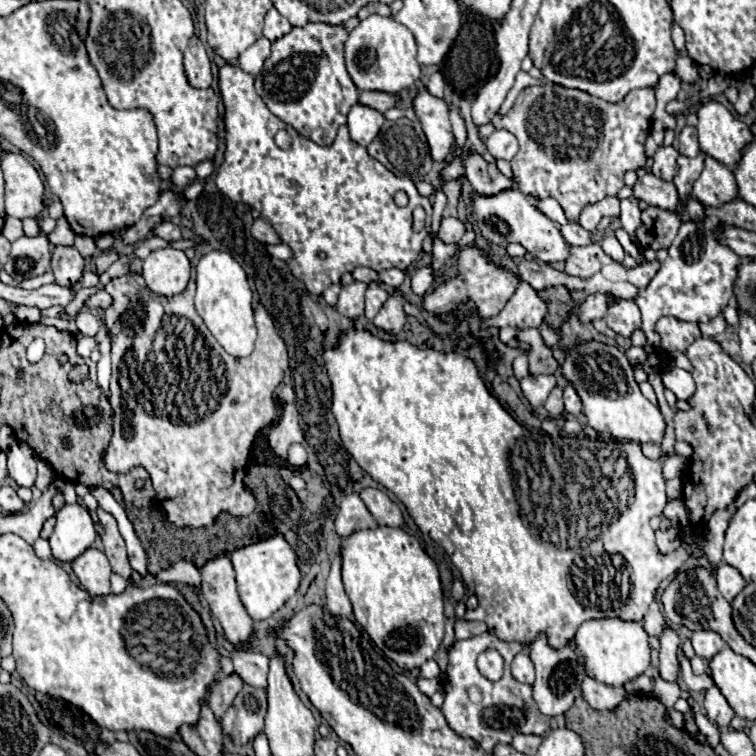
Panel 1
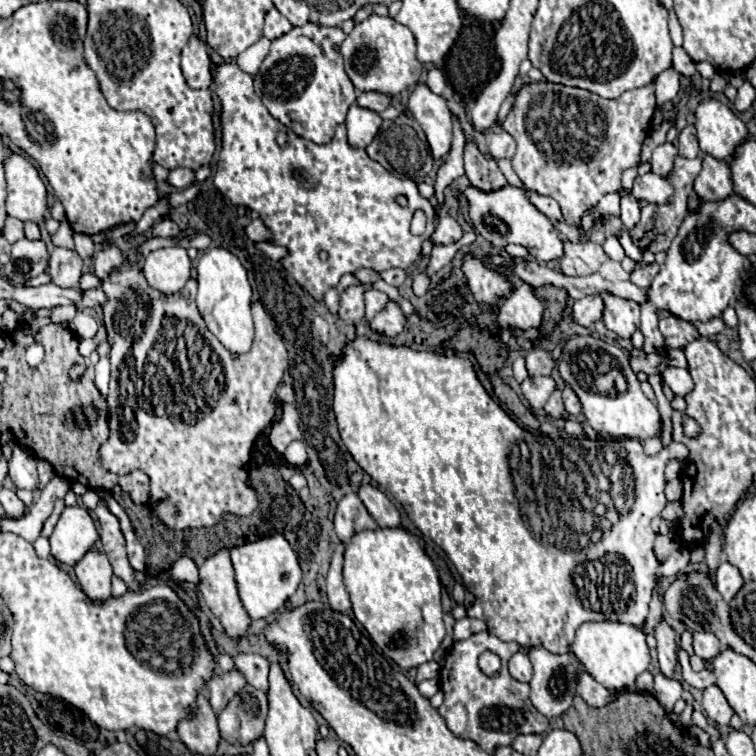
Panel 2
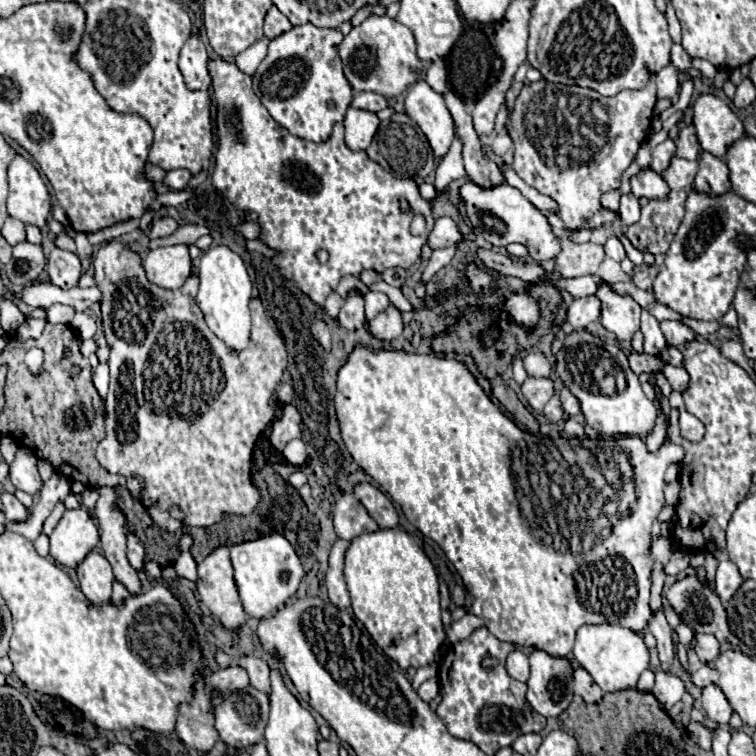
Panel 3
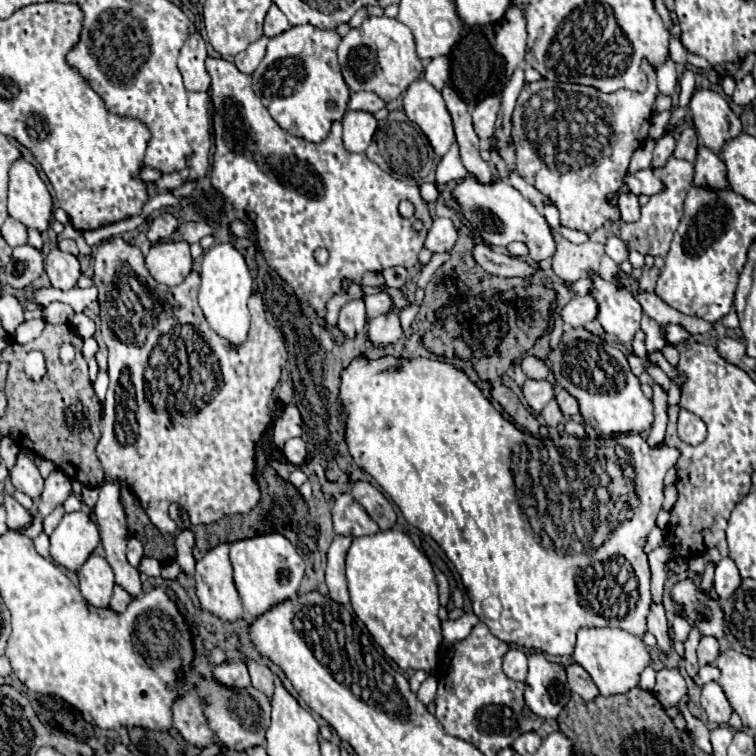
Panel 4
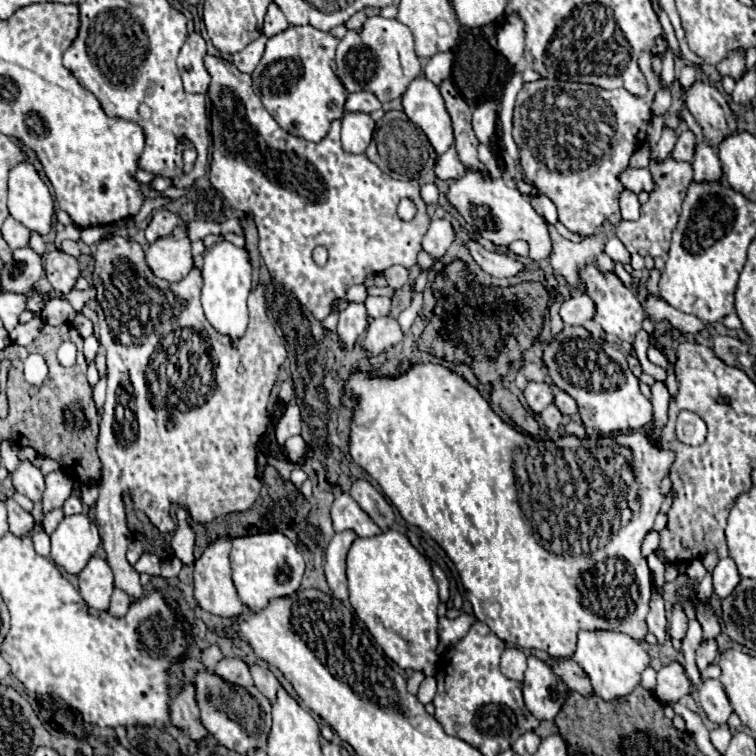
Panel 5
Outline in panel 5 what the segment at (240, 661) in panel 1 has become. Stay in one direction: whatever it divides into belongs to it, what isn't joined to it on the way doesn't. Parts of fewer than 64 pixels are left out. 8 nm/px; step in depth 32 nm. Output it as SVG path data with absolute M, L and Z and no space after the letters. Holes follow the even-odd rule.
M256 664L250 666L250 672L252 672L252 678L254 678L254 686L274 704L276 694L280 690L280 682L276 680L276 676L270 670L266 670L262 666L256 666Z

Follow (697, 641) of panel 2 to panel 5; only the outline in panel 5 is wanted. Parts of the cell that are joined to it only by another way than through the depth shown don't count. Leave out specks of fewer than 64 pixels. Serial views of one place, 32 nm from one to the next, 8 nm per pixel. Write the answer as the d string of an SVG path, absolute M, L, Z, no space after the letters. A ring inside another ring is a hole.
M716 640L702 642L702 644L700 644L700 648L696 650L696 666L698 666L698 670L702 672L708 664L712 664L712 662L714 662L714 658L716 658L716 654L718 654Z

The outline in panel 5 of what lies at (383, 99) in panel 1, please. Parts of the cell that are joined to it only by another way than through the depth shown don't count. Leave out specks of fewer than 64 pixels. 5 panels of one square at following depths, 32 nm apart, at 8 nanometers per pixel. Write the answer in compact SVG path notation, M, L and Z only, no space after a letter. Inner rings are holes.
M370 92L348 94L346 104L344 104L344 112L366 112L366 114L370 114L370 112L374 112L378 108L382 108L382 104Z

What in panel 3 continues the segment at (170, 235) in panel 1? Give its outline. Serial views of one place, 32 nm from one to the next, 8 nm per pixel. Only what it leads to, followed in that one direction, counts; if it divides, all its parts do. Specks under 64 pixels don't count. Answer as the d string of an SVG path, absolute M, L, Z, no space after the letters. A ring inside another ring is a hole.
M160 216L152 222L150 226L150 232L148 232L148 238L154 240L154 238L162 238L162 236L170 236L174 230L178 228L178 222L170 216Z

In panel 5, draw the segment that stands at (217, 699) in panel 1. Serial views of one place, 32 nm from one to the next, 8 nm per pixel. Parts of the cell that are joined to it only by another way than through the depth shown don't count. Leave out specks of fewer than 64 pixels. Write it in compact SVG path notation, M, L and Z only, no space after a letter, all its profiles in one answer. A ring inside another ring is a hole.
M222 658L216 666L214 666L214 672L218 676L224 676L224 680L228 682L234 682L236 686L252 686L252 676L250 676L250 670L246 666L246 662L242 662L240 658Z

